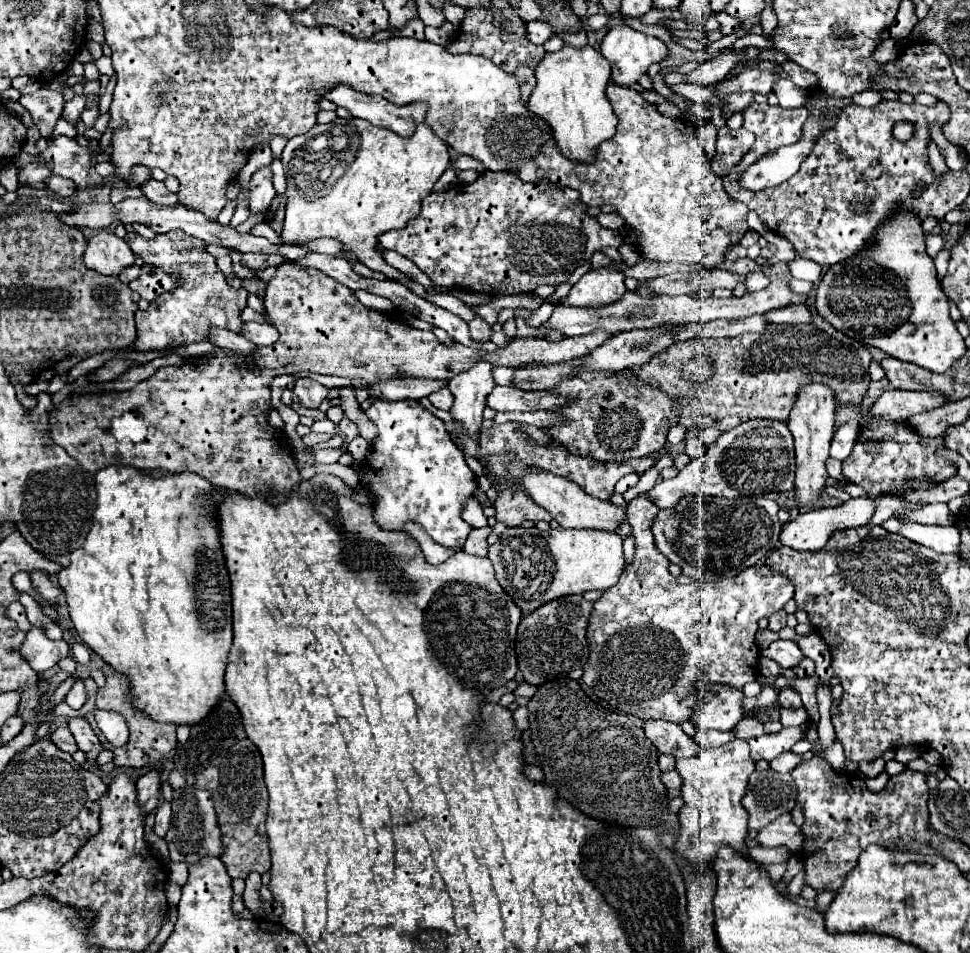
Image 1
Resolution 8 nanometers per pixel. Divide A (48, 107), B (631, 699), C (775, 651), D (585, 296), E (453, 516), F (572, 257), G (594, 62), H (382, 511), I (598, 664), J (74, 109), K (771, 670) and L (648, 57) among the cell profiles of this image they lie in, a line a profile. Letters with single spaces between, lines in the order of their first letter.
A
B I
C
D
E H
F
G
J
K
L

